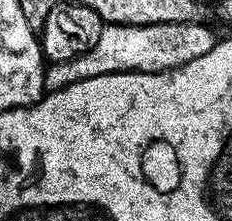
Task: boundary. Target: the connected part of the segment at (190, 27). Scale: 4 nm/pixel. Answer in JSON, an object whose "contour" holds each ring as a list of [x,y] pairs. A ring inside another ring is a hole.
{"contour":[[[107,23],[96,45],[68,61],[50,63],[45,68],[47,92],[59,91],[76,81],[117,71],[158,72],[181,67],[212,50],[216,35],[204,23],[152,23],[150,26]]]}

